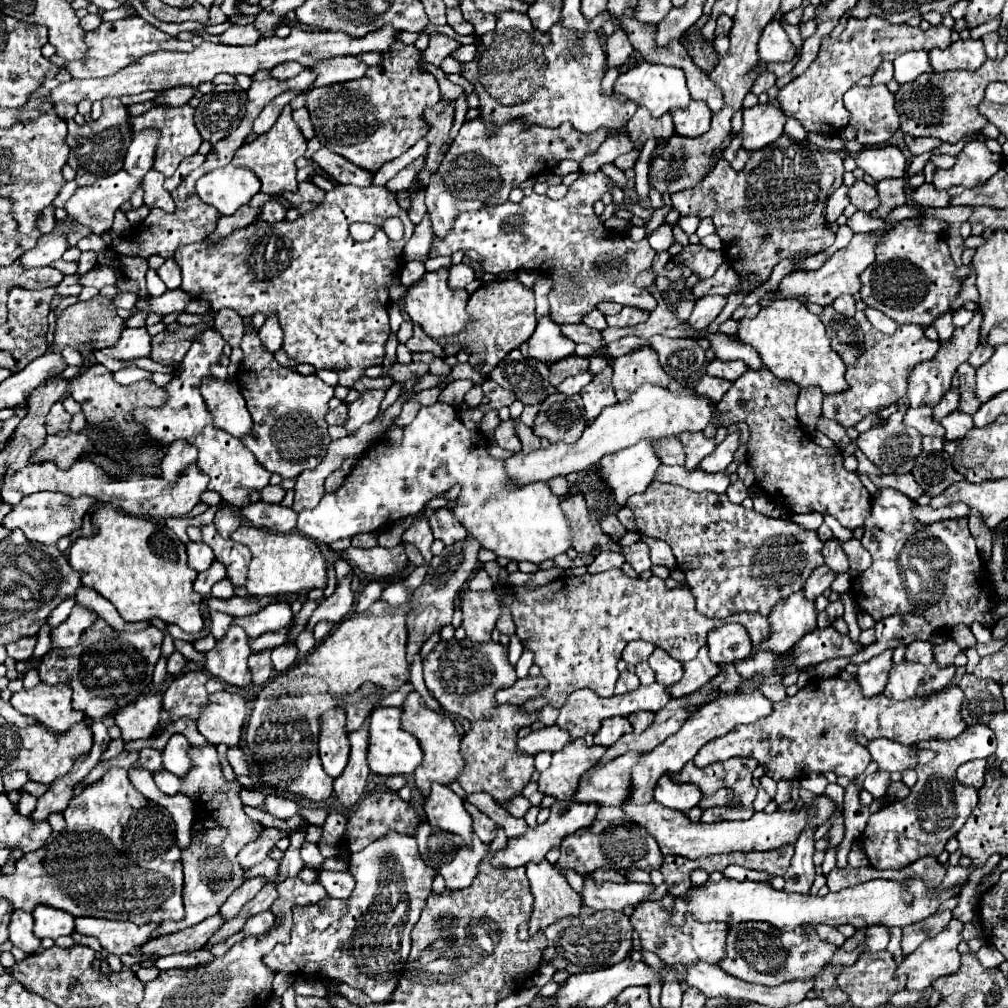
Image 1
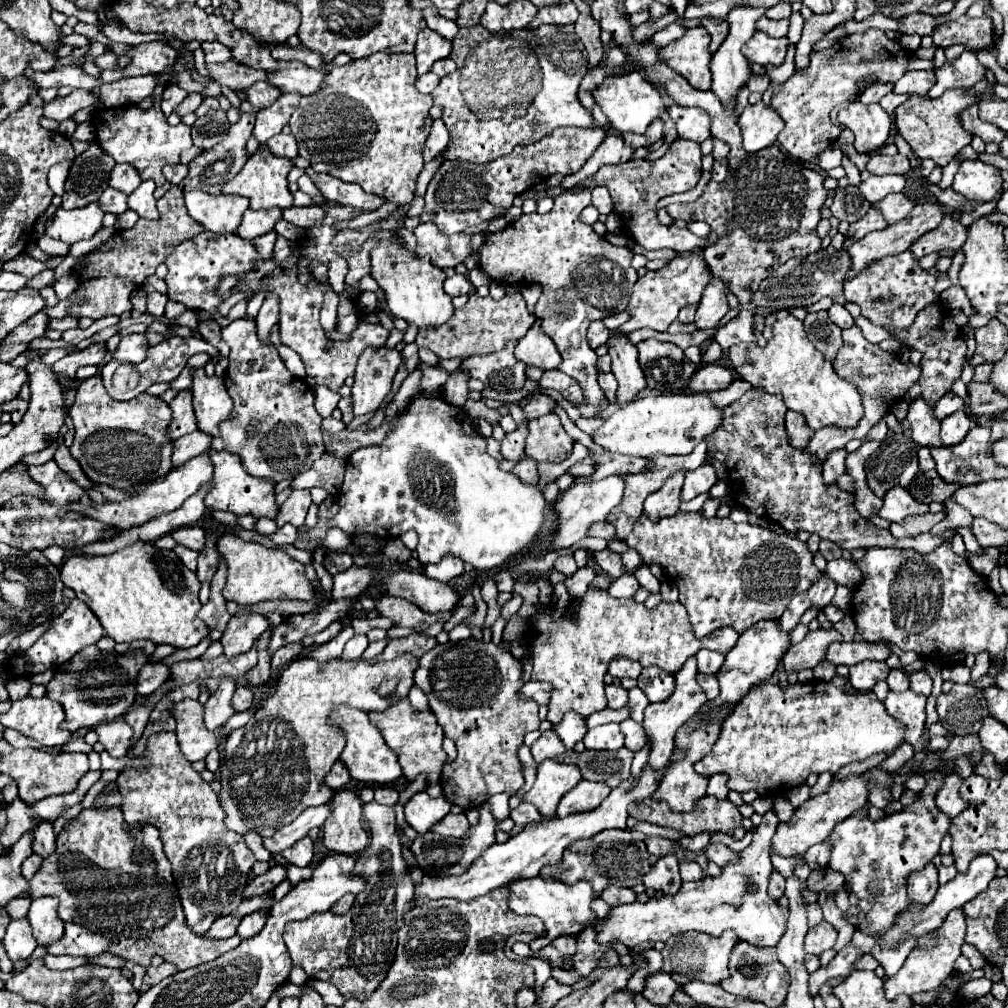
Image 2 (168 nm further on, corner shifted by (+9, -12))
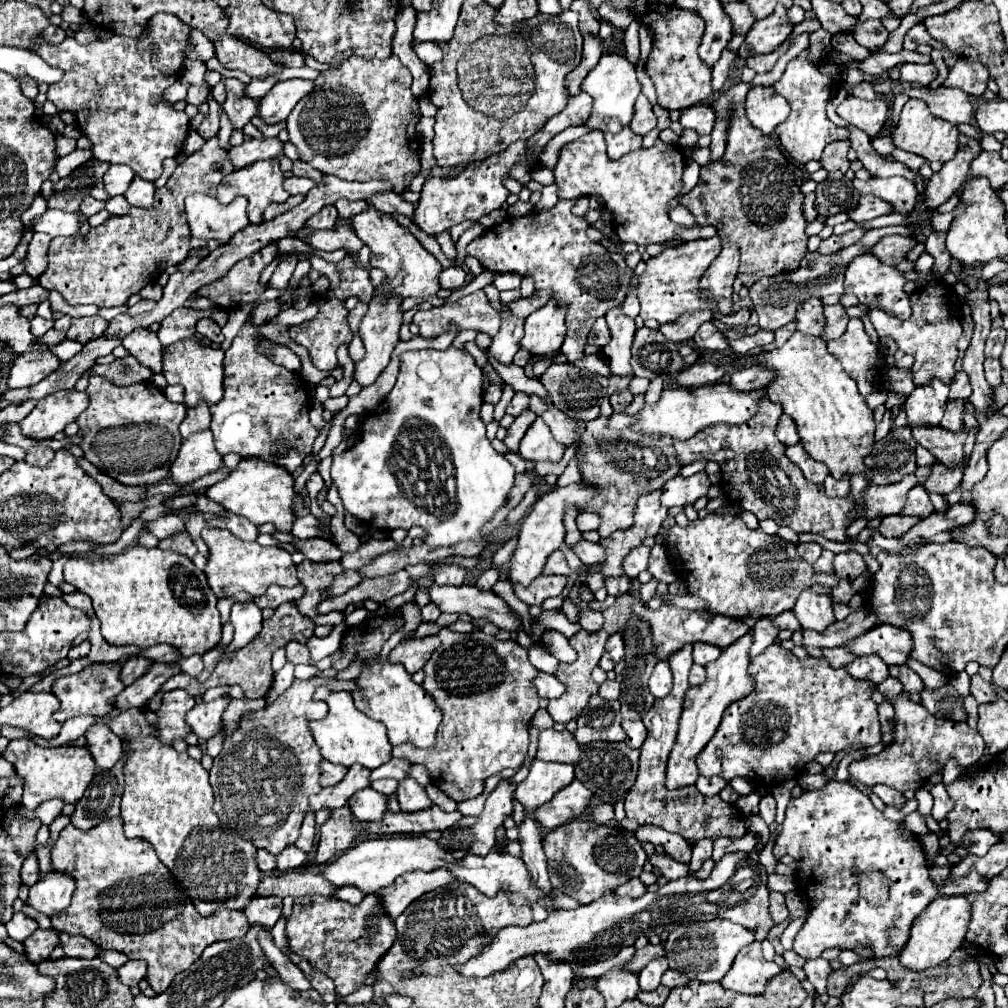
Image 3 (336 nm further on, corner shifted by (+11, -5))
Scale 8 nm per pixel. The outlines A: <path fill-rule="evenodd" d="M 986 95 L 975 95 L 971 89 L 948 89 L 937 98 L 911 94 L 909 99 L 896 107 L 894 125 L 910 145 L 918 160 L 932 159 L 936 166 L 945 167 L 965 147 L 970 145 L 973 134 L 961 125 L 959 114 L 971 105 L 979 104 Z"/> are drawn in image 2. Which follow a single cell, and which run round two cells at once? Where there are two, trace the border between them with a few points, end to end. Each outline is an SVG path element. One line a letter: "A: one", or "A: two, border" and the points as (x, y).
A: one

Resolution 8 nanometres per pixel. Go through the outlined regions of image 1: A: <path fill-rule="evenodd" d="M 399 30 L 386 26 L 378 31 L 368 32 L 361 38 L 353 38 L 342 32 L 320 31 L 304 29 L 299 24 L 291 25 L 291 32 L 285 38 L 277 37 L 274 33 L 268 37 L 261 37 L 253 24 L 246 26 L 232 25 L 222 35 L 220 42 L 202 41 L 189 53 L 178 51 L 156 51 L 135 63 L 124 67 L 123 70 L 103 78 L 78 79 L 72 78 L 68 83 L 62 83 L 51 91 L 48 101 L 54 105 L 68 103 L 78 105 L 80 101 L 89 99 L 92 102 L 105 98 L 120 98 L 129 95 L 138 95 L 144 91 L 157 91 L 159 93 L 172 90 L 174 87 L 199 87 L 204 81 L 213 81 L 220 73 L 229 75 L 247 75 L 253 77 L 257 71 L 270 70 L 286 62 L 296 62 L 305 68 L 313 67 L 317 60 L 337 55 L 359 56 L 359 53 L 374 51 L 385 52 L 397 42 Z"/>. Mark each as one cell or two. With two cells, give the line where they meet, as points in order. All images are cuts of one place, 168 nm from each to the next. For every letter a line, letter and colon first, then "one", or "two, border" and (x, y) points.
A: two, border (261, 37), (255, 43), (249, 45), (233, 45), (220, 42)

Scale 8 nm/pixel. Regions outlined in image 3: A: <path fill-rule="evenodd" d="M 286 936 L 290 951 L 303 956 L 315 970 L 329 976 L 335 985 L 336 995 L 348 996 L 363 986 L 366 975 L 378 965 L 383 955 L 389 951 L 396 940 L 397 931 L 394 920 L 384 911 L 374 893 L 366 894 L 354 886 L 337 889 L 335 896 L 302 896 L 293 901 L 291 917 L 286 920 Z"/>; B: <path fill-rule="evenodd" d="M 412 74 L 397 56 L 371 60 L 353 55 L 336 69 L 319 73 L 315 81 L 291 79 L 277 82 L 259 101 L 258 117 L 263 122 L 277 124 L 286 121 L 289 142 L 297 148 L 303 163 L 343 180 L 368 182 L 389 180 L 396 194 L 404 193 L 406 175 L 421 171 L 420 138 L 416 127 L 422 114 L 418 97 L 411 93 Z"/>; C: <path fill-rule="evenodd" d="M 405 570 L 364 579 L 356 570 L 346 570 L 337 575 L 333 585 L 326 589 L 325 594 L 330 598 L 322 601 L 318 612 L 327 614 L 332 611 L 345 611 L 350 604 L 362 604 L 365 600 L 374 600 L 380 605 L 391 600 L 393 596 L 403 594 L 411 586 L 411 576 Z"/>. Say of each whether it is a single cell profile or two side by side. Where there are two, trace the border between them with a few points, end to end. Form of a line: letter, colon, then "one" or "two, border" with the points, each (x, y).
A: two, border (366, 894), (357, 904), (343, 901), (335, 896)
B: two, border (314, 81), (312, 89), (290, 111), (286, 120)
C: two, border (363, 578), (359, 583), (340, 595), (330, 597)

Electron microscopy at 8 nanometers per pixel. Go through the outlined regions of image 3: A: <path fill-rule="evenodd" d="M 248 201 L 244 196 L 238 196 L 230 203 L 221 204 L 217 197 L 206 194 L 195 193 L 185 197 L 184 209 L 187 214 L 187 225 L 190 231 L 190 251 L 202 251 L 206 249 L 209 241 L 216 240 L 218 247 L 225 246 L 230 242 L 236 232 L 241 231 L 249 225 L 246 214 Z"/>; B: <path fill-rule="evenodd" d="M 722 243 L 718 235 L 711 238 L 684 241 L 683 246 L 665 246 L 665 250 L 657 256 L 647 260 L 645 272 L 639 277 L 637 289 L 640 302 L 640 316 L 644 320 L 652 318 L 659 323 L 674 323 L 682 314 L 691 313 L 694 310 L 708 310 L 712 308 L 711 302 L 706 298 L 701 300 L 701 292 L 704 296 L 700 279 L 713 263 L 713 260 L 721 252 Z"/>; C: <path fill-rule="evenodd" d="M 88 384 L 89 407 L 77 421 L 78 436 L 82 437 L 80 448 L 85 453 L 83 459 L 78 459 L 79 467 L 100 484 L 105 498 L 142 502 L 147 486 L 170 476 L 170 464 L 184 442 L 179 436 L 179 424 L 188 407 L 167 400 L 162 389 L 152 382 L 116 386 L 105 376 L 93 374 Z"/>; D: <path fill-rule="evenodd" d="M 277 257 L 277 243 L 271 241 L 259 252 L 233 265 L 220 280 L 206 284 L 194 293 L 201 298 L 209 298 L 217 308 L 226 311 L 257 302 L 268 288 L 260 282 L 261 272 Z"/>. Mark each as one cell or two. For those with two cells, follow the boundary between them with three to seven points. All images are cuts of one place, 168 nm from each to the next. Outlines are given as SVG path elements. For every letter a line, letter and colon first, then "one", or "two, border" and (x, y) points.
A: one
B: one
C: two, border (83, 458), (88, 459), (126, 485), (146, 486)
D: one

